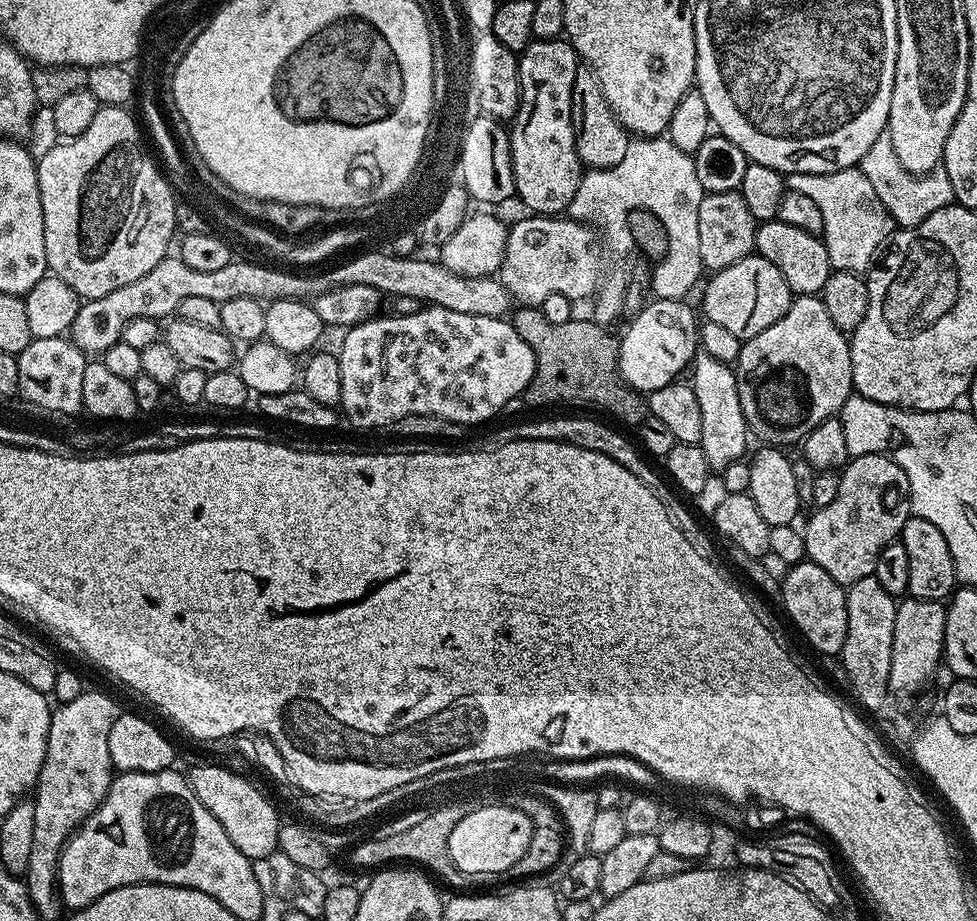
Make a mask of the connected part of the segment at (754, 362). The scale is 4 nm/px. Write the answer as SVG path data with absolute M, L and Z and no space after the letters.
M819 295L814 296L796 296L792 301L790 310L786 310L786 314L782 314L782 318L778 318L778 322L774 322L774 326L770 326L766 330L762 330L762 334L754 334L754 338L743 341L740 345L740 353L734 365L736 373L736 385L738 386L738 398L742 402L742 414L748 423L748 431L753 437L756 436L768 446L785 446L784 444L792 444L803 441L805 436L810 434L810 430L814 430L814 426L818 426L822 421L835 417L839 413L841 406L847 402L848 397L853 395L852 386L852 345L849 337L838 330L838 326L834 326L830 314L826 314L826 306Z

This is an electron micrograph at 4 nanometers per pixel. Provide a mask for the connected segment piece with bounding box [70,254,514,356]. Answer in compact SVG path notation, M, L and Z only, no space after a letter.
M169 254L162 262L158 262L158 266L154 266L154 270L150 270L150 274L142 274L138 282L130 282L130 286L118 286L118 290L100 299L85 301L72 323L70 338L85 355L98 356L121 340L126 322L134 322L134 318L163 321L179 313L180 303L186 298L210 298L210 302L218 305L230 302L230 298L254 298L261 302L304 300L331 288L340 288L343 284L374 286L388 298L409 296L424 306L437 304L446 310L458 310L458 314L475 316L504 318L509 315L514 304L506 286L496 276L466 278L462 274L454 274L454 270L446 270L446 266L437 261L417 263L389 260L384 256L364 256L343 271L333 267L325 276L295 276L280 268L267 268L264 264L251 264L240 258L233 258L226 266L222 266L222 270L190 270L190 266L186 266L179 255Z

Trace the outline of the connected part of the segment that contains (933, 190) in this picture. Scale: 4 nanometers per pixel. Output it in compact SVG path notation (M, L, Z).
M886 134L880 136L878 142L870 146L870 150L866 150L858 167L870 182L870 186L874 186L874 194L878 194L882 206L886 206L886 210L900 228L918 226L926 218L930 218L934 210L942 210L956 199L954 186L950 186L950 174L946 174L942 166L925 172L923 176L915 176L905 170L902 162L898 162L898 154L894 154L894 142L890 142Z

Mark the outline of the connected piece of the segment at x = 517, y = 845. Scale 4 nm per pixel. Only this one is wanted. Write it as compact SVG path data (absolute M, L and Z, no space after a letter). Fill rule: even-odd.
M484 802L480 809L462 818L450 834L450 858L458 870L475 876L489 876L509 870L525 854L533 832L530 818L522 810Z

